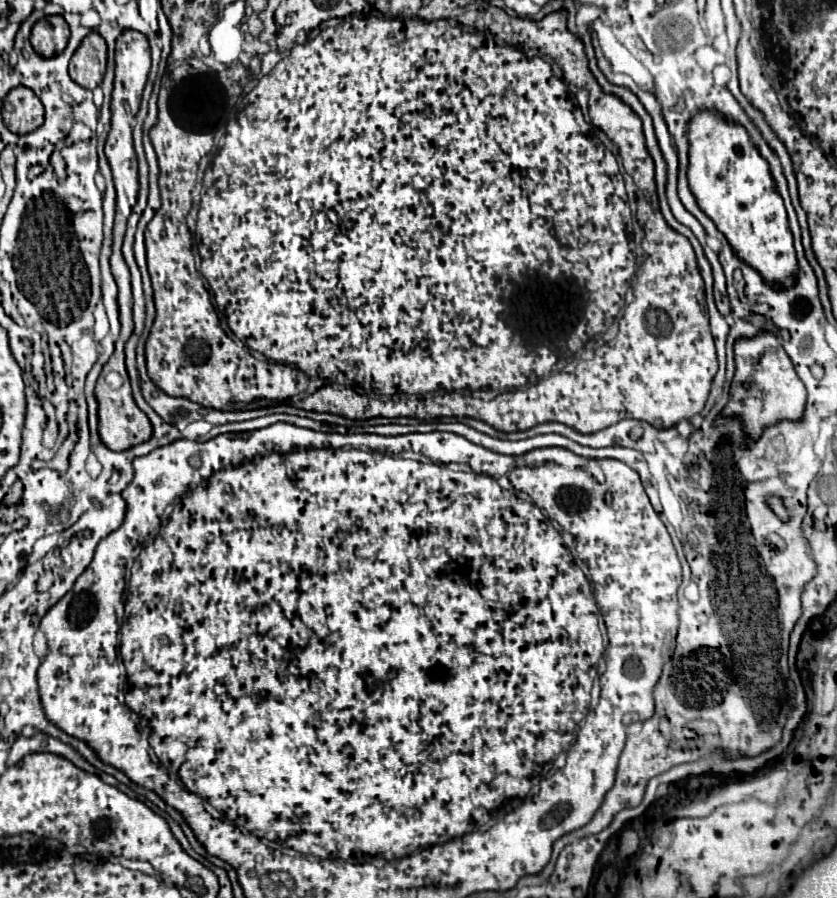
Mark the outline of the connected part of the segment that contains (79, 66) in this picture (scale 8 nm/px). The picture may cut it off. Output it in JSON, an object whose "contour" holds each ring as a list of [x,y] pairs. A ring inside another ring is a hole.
{"contour":[[[90,32],[70,60],[70,76],[76,84],[92,90],[100,86],[106,70],[106,42],[98,32]]]}

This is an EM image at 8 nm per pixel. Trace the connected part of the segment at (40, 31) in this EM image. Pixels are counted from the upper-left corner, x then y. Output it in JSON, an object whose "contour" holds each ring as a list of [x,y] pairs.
{"contour":[[[46,16],[38,20],[32,28],[30,42],[40,56],[54,56],[60,54],[70,38],[70,28],[62,16]]]}

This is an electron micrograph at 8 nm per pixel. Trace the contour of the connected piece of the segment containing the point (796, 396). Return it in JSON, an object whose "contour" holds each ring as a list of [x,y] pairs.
{"contour":[[[764,332],[750,340],[738,340],[734,344],[736,354],[736,374],[732,380],[730,402],[724,408],[724,416],[738,416],[744,424],[748,436],[758,438],[762,428],[774,424],[782,418],[800,420],[806,404],[806,388],[798,378],[792,360],[780,346],[778,338]]]}

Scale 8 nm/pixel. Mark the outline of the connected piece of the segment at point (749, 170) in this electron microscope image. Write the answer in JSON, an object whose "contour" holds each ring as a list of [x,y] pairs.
{"contour":[[[702,110],[688,124],[690,164],[688,182],[698,206],[714,220],[716,228],[728,238],[734,252],[756,268],[768,282],[782,286],[794,284],[798,262],[788,230],[788,218],[768,162],[750,142],[748,132],[714,112]]]}

